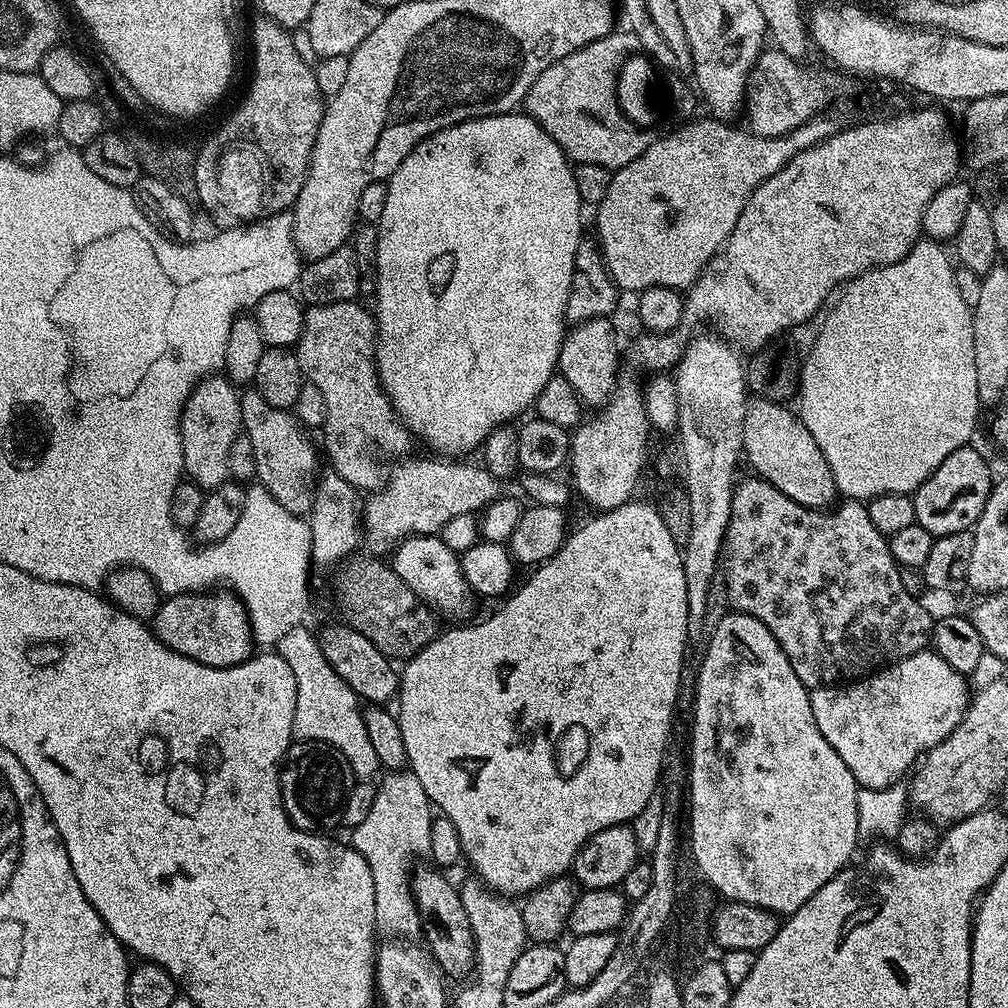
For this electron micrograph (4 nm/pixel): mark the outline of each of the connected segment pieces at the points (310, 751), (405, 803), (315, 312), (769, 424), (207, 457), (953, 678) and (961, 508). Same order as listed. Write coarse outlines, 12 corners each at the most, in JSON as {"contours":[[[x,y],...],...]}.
{"contours":[[[297,739],[280,765],[286,814],[303,832],[344,819],[346,754]],[[410,770],[379,781],[350,843],[392,938],[421,935],[412,897],[434,805]],[[305,311],[294,351],[326,401],[331,471],[371,494],[414,437],[376,373],[376,317]],[[755,399],[743,459],[807,508],[838,493],[830,462],[797,413]],[[200,381],[180,412],[187,479],[205,490],[229,479],[241,435],[233,381]],[[931,650],[814,688],[860,788],[901,783],[960,725],[965,673]],[[954,450],[912,496],[934,538],[975,528],[994,475]]]}

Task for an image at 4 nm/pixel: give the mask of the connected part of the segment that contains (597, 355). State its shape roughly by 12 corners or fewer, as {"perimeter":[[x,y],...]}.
{"perimeter":[[611,319],[567,329],[559,375],[581,405],[603,406],[618,383]]}

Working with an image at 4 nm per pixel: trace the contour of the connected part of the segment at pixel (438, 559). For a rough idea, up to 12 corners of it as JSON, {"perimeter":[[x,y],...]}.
{"perimeter":[[439,535],[407,536],[390,563],[433,612],[471,617],[460,557]]}

